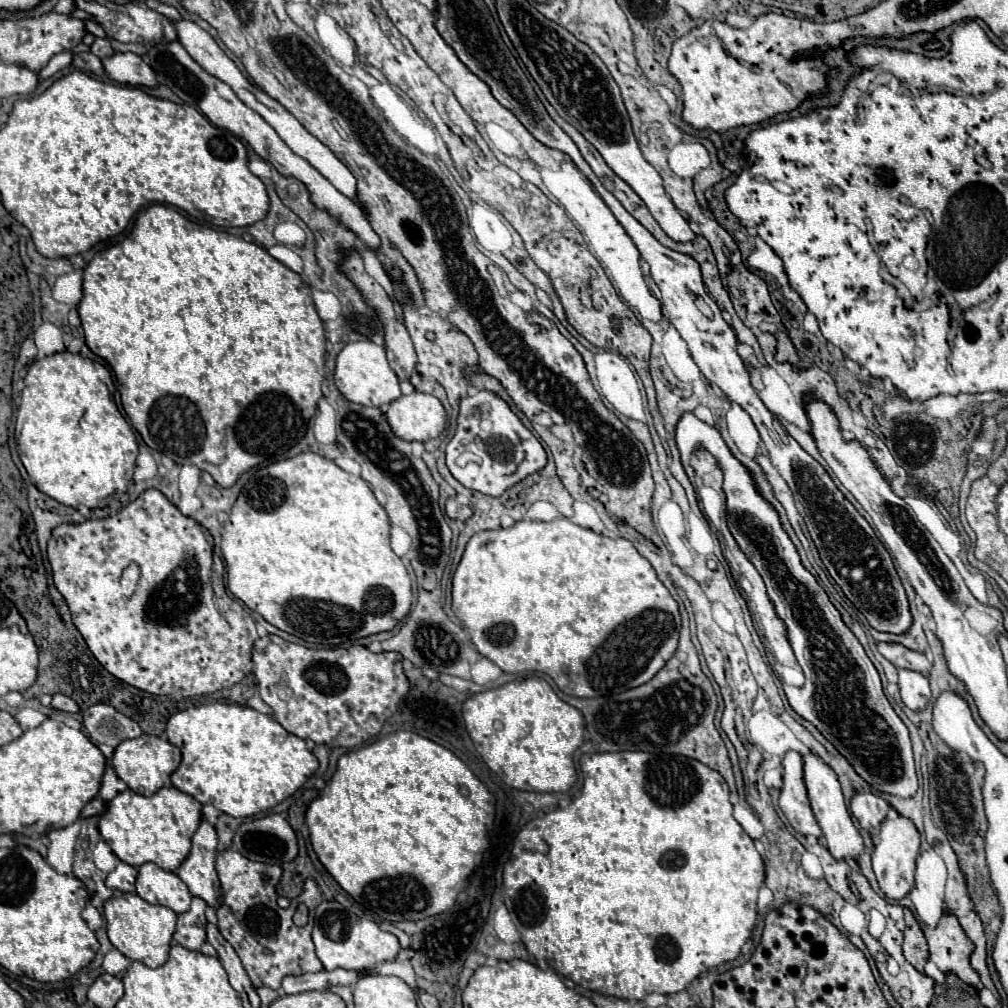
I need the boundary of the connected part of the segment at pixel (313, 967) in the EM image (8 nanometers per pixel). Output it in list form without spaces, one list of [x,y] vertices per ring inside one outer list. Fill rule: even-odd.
[[[225,849],[217,855],[215,867],[223,889],[223,905],[217,909],[219,931],[237,951],[255,987],[265,985],[271,989],[279,989],[281,979],[285,975],[301,975],[307,971],[315,973],[323,969],[311,941],[313,913],[315,907],[323,901],[323,893],[319,891],[319,885],[313,879],[305,879],[299,899],[291,903],[289,909],[281,909],[277,905],[277,893],[275,893],[275,885],[281,879],[279,865],[249,861],[247,857],[239,855],[239,851]],[[263,877],[267,877],[267,881],[263,881]],[[299,903],[305,903],[309,907],[309,923],[305,927],[297,927],[291,921],[293,911]]]

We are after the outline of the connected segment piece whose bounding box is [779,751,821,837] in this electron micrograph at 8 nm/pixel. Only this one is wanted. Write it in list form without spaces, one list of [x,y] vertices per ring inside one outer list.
[[[789,751],[783,757],[783,769],[783,787],[779,797],[781,811],[797,833],[821,837],[821,827],[811,811],[803,781],[803,757],[797,751]]]

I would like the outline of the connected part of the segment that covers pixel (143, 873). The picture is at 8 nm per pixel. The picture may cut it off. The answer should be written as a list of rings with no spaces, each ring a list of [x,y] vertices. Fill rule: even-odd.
[[[145,863],[139,867],[135,887],[137,895],[147,903],[169,907],[175,913],[185,913],[193,899],[187,885],[175,873],[163,871],[155,863]]]

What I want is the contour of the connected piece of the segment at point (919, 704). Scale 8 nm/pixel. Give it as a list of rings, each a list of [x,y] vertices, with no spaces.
[[[907,669],[899,671],[899,693],[901,693],[903,703],[911,711],[923,711],[931,699],[927,677],[917,671],[907,671]]]

